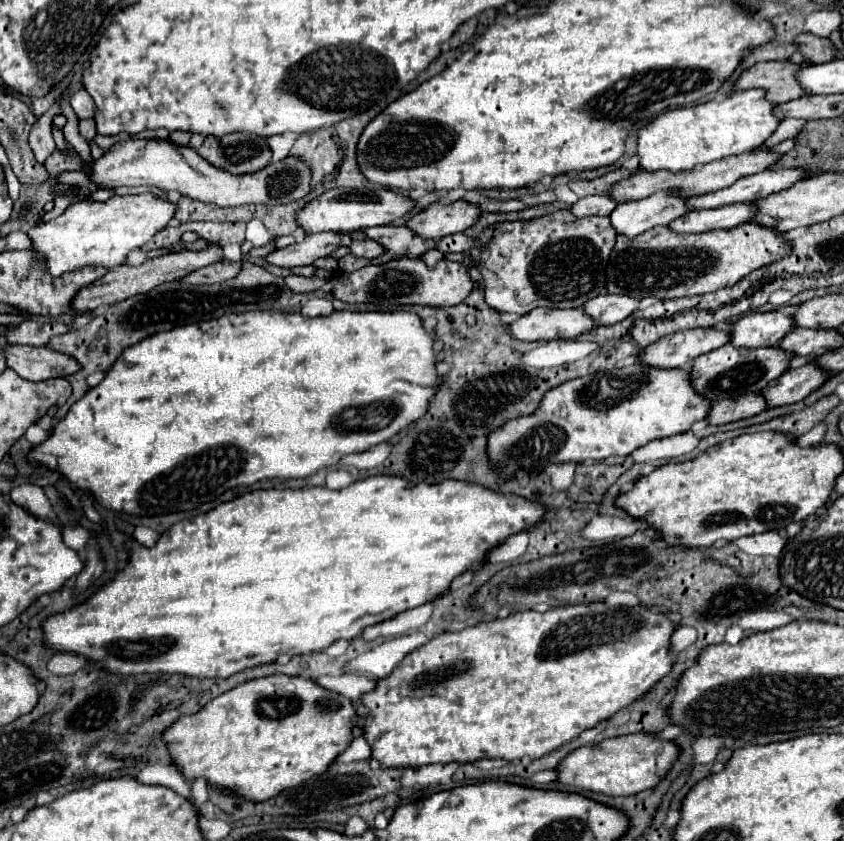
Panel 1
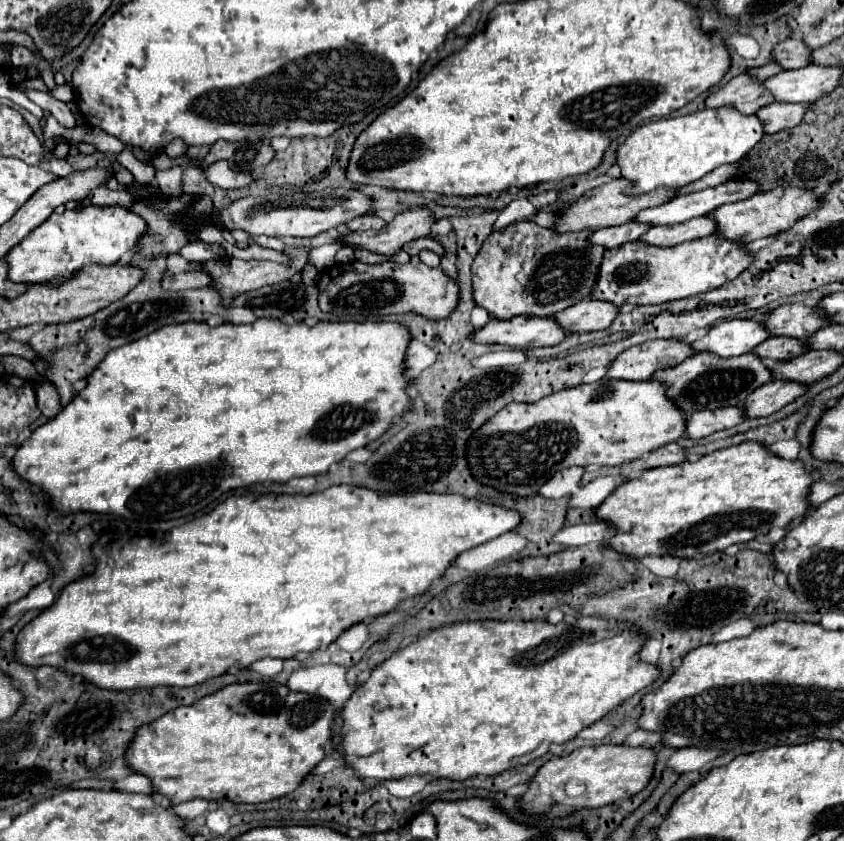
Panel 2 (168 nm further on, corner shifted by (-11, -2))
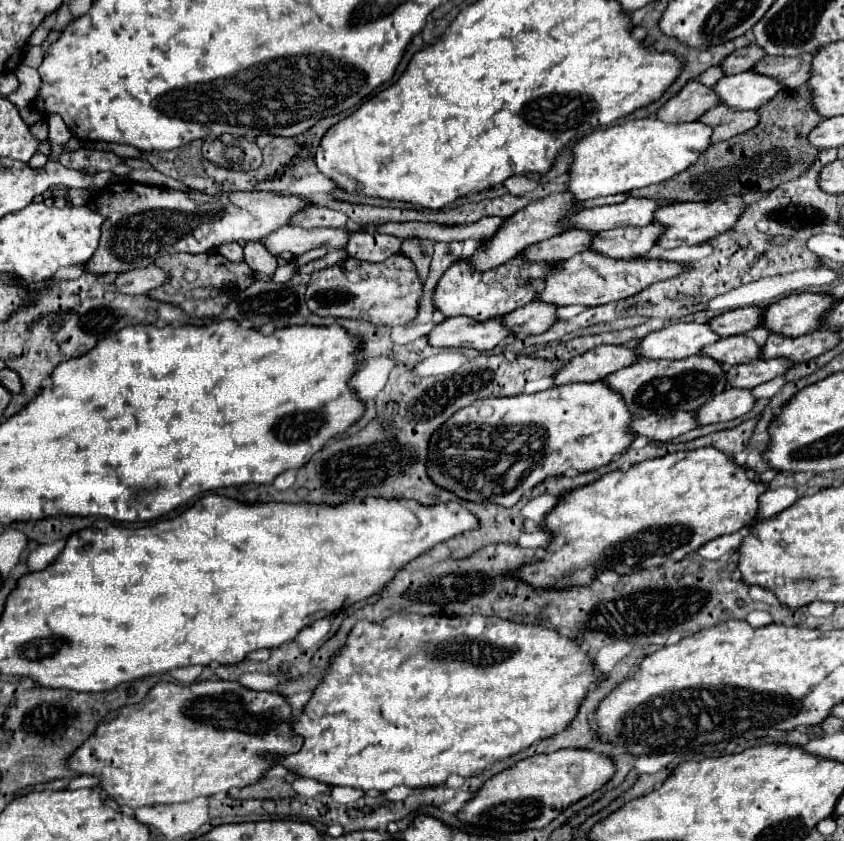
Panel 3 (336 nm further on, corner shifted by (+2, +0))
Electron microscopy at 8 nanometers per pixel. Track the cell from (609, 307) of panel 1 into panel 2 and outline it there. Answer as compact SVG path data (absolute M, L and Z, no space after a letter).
M588 299L584 303L576 303L568 307L566 311L560 311L558 315L554 315L554 319L570 333L588 333L588 331L608 329L618 313L620 307L616 307L614 303Z

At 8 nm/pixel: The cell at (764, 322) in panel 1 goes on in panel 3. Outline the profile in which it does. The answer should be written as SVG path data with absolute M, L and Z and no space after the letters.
M675 323L659 331L647 333L637 341L635 351L641 359L685 359L697 355L705 345L719 341L721 337L711 331L707 323Z

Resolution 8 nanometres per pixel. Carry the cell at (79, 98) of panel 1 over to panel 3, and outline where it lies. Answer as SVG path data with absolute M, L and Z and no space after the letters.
M19 65L15 75L19 79L19 87L13 93L9 93L7 99L11 99L11 103L17 105L17 109L23 109L23 107L27 107L27 101L35 99L41 79L39 79L37 69L31 69L27 65Z

